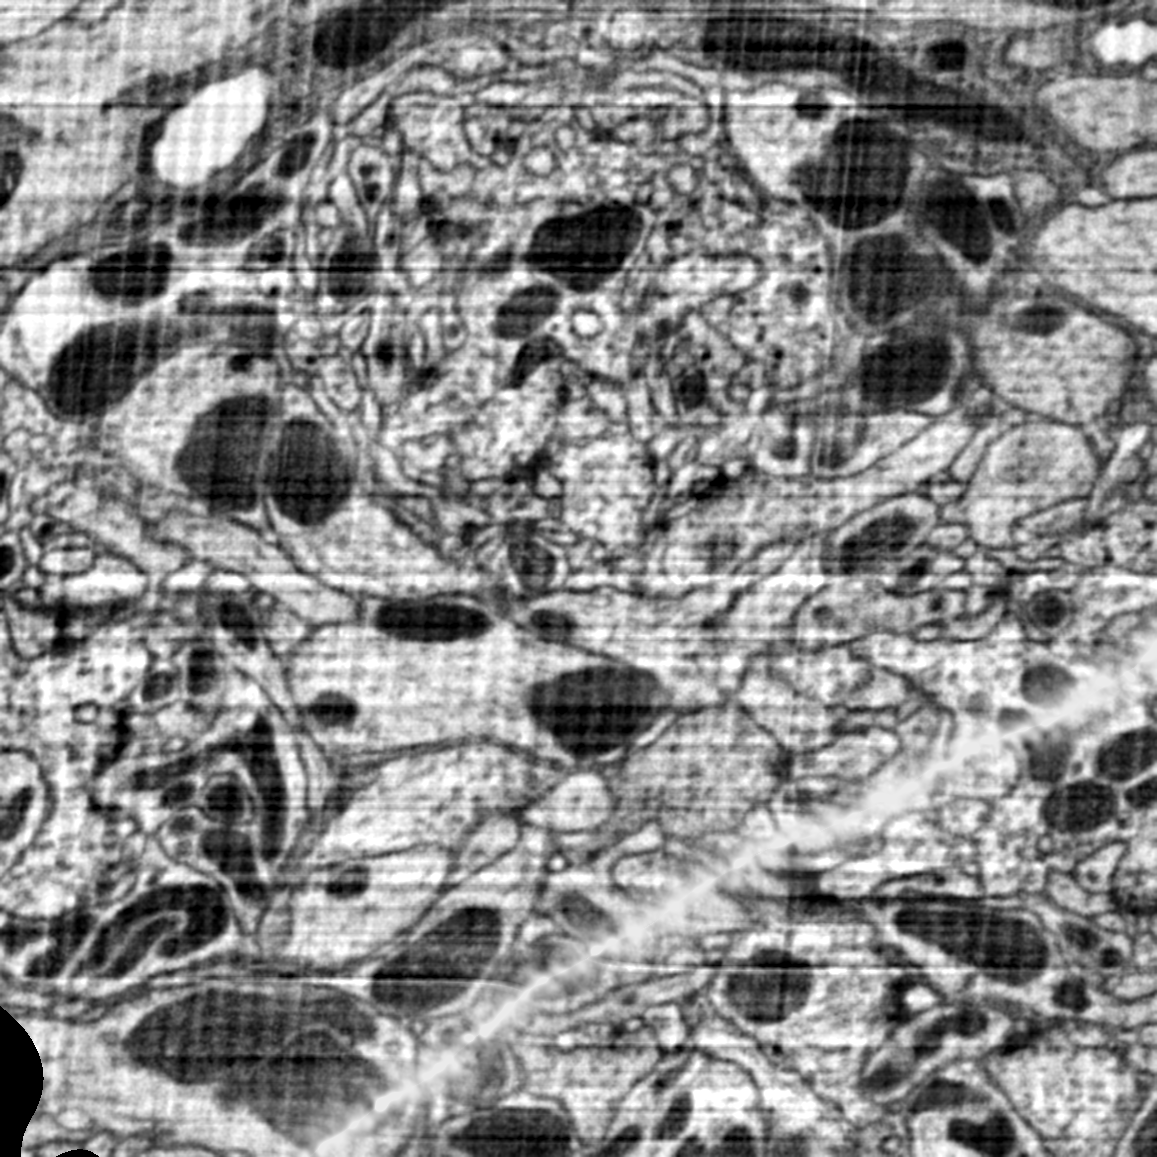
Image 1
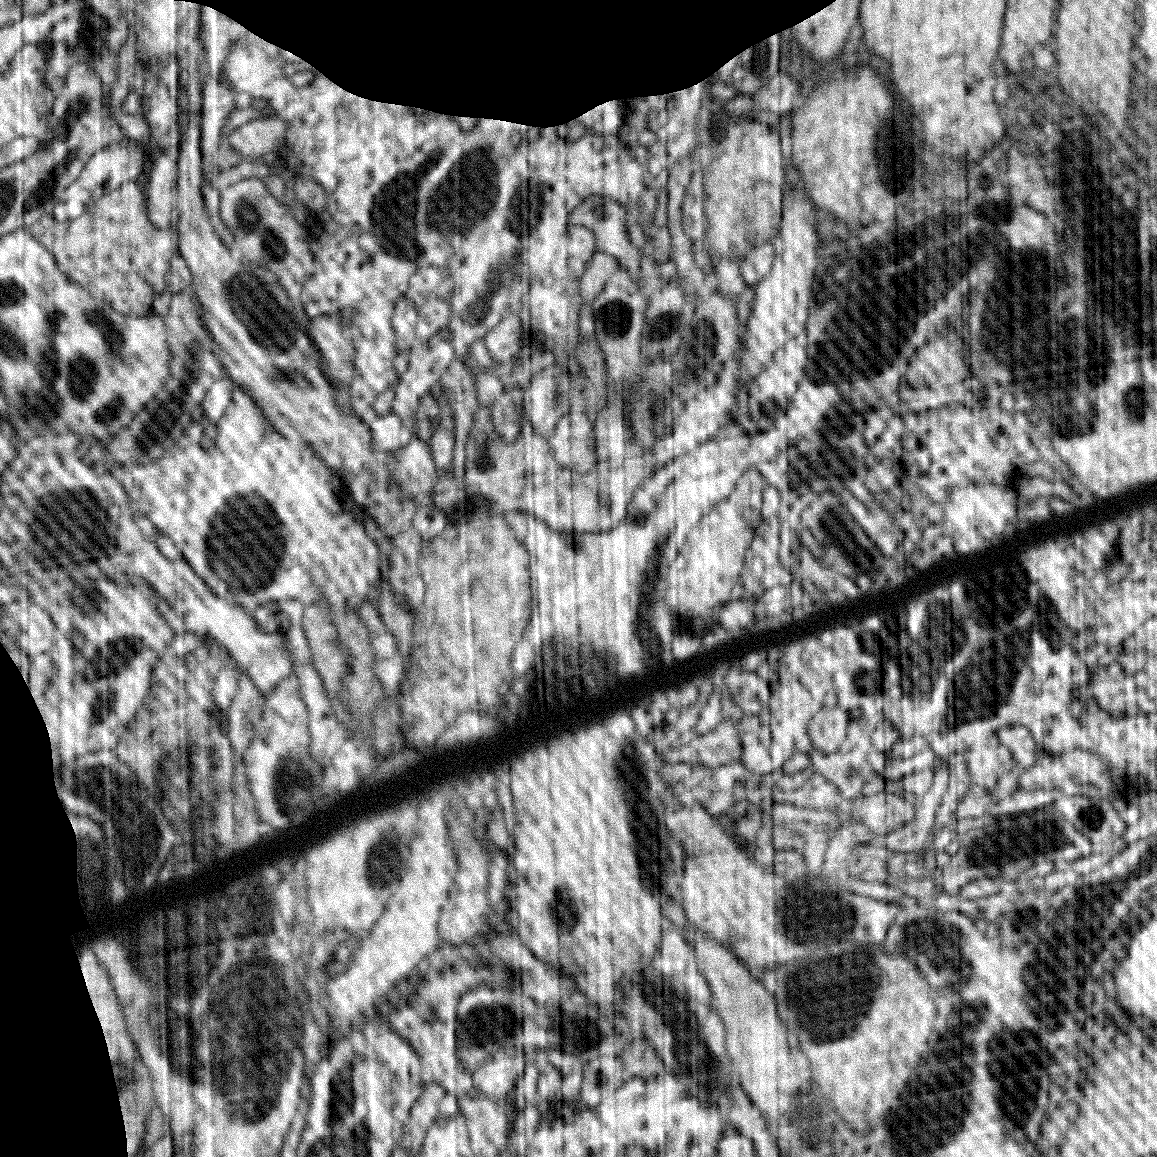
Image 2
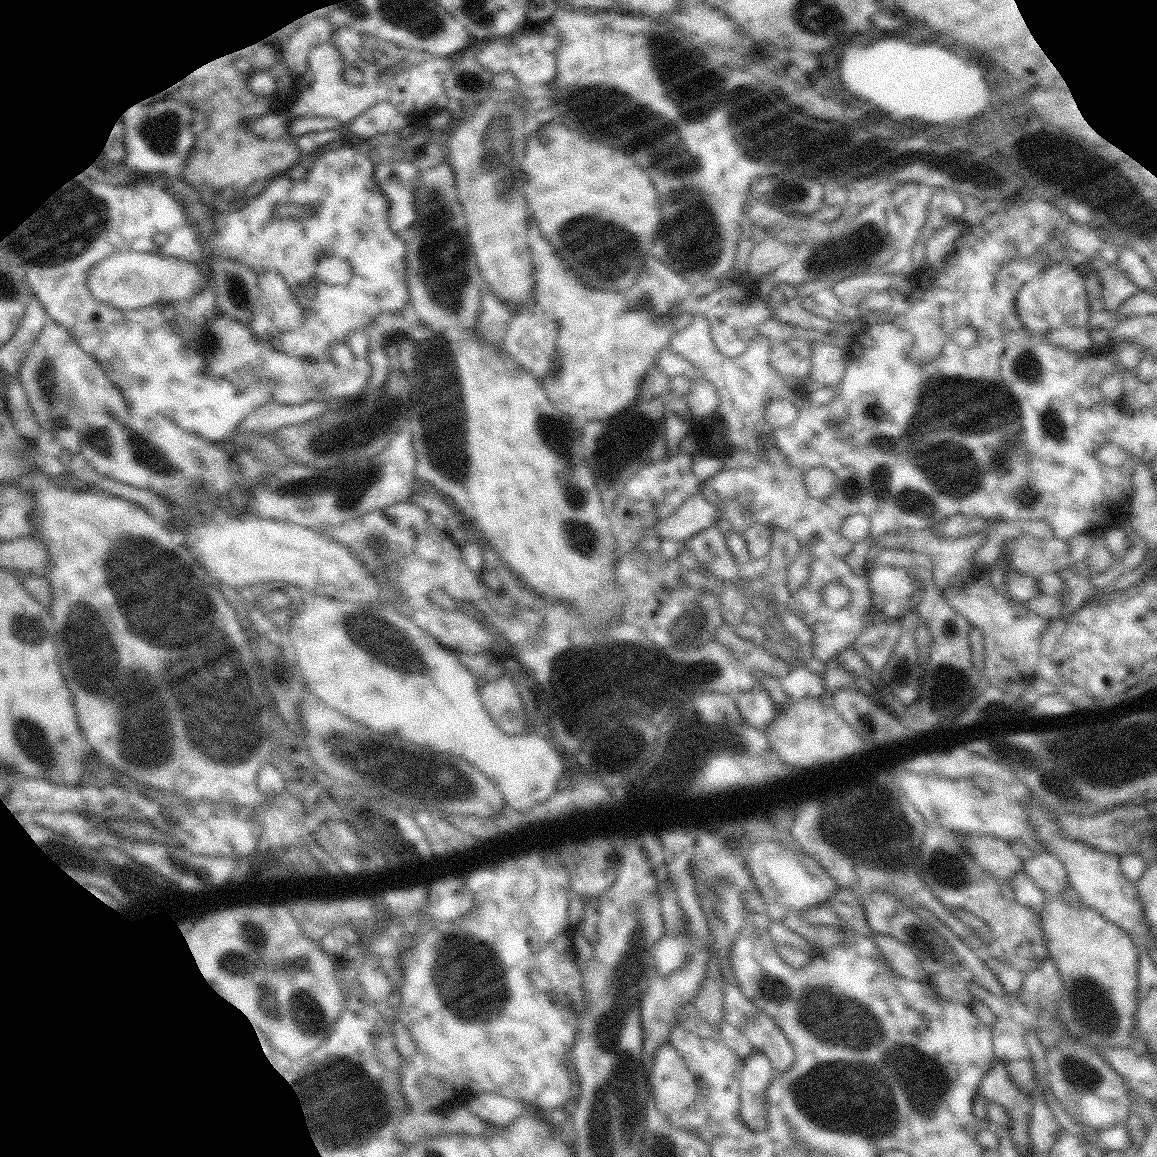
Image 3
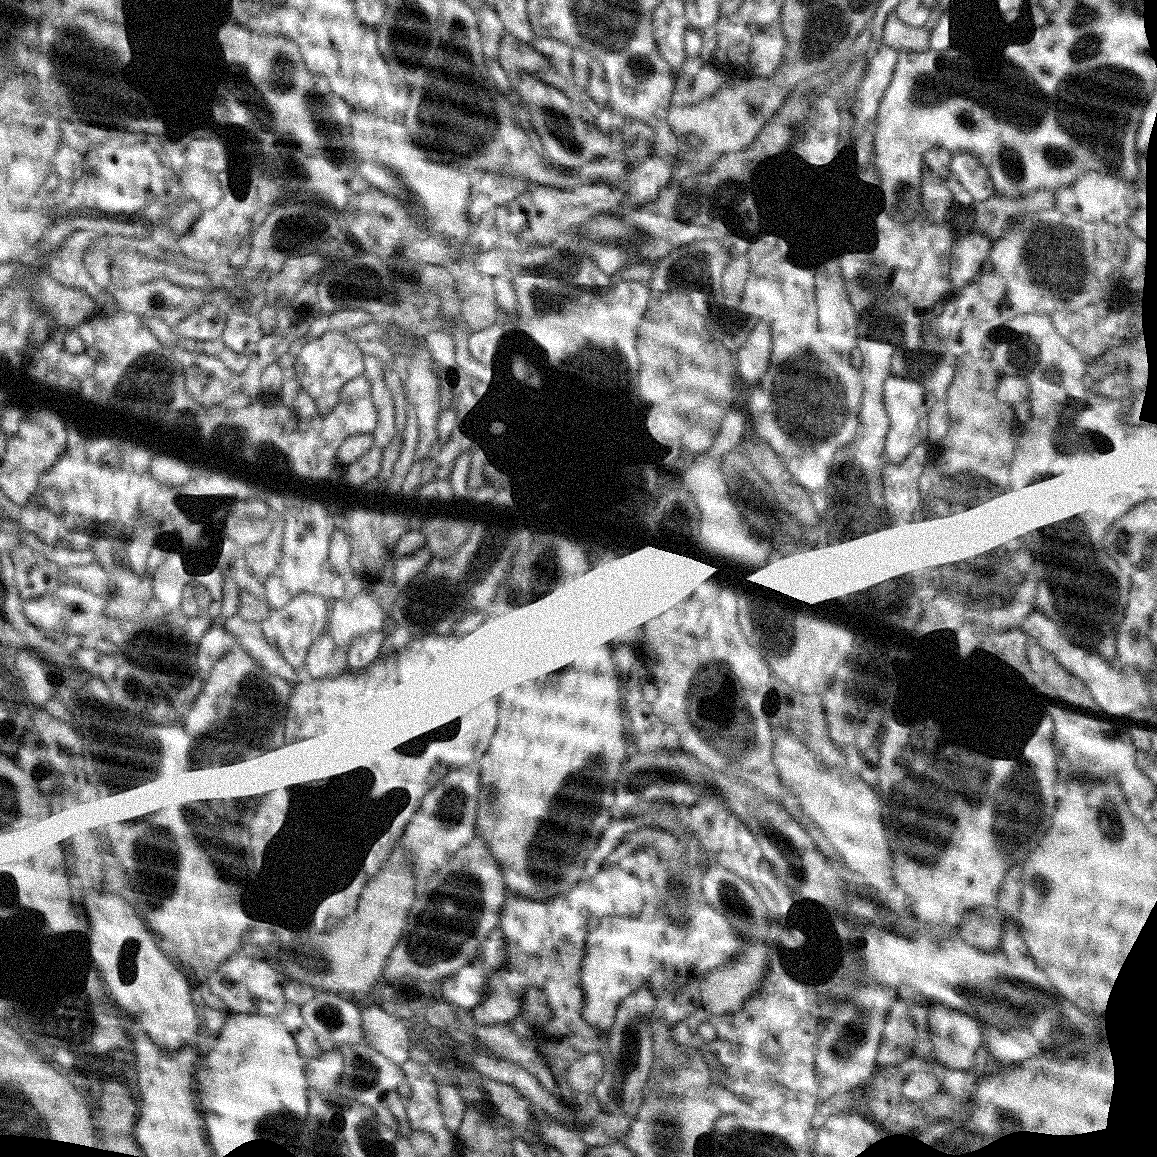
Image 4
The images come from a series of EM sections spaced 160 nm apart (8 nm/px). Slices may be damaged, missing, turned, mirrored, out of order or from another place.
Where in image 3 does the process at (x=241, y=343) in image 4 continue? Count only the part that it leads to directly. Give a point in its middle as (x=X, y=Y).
(x=1011, y=635)

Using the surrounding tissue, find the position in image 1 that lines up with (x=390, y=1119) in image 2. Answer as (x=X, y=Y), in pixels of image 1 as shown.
(x=136, y=901)

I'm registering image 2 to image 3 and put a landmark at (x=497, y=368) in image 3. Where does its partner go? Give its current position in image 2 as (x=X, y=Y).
(x=658, y=986)

